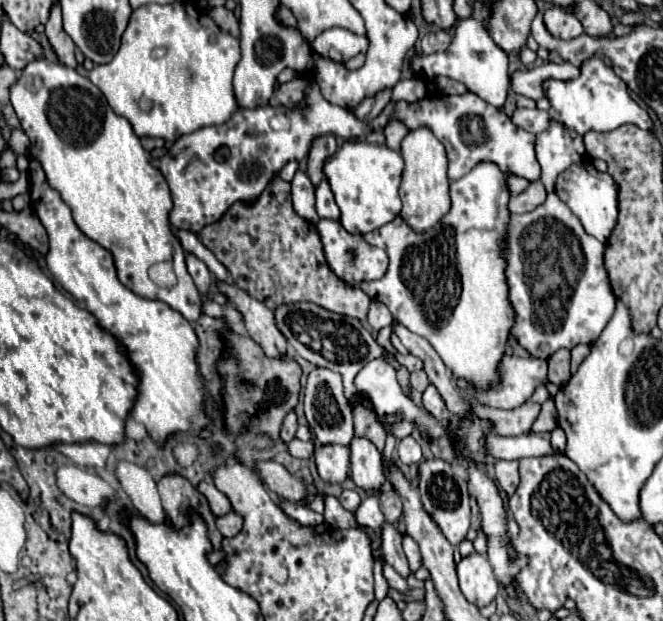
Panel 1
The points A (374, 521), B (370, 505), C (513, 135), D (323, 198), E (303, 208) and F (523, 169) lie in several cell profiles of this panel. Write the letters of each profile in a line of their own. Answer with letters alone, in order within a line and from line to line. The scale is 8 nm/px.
A B
C F
D
E

